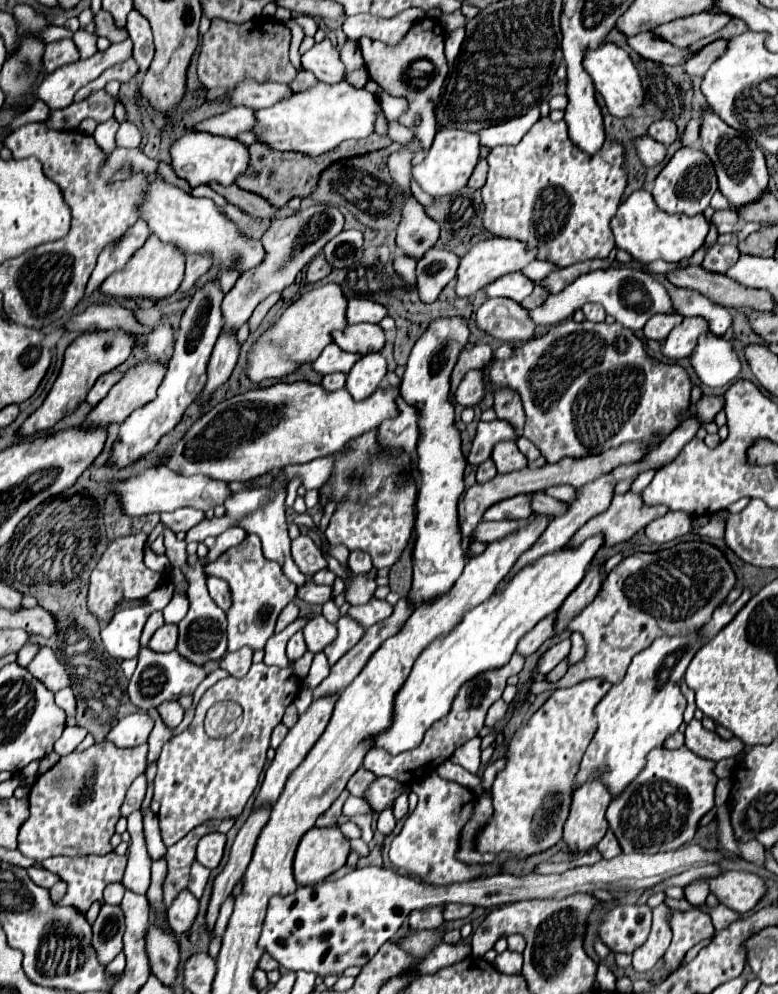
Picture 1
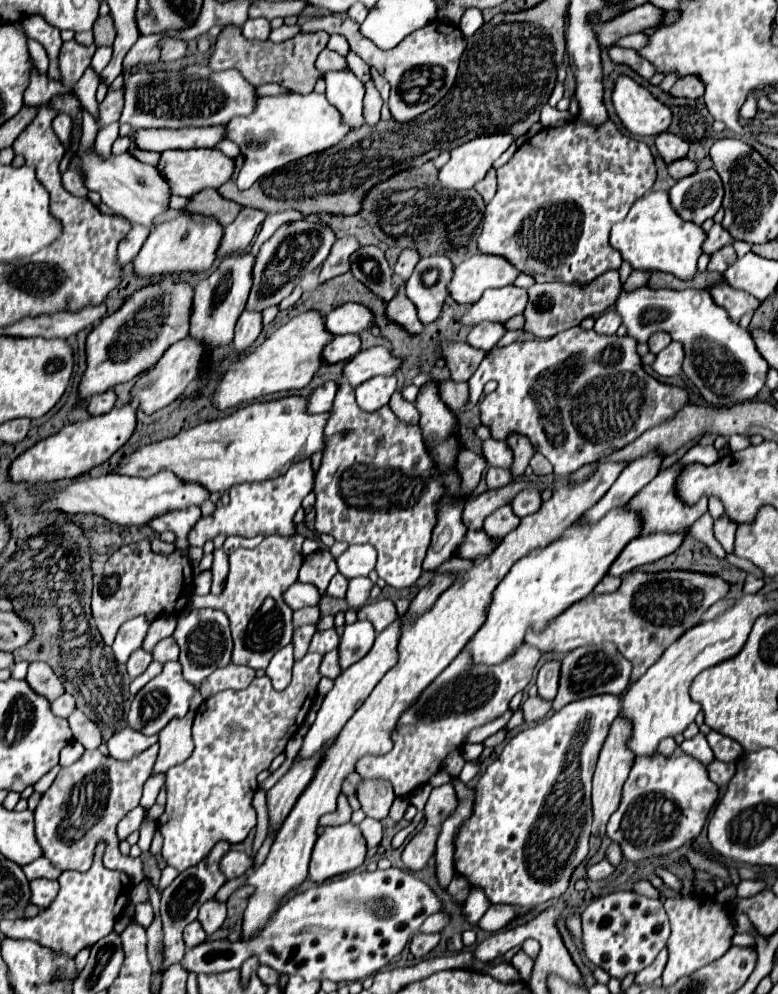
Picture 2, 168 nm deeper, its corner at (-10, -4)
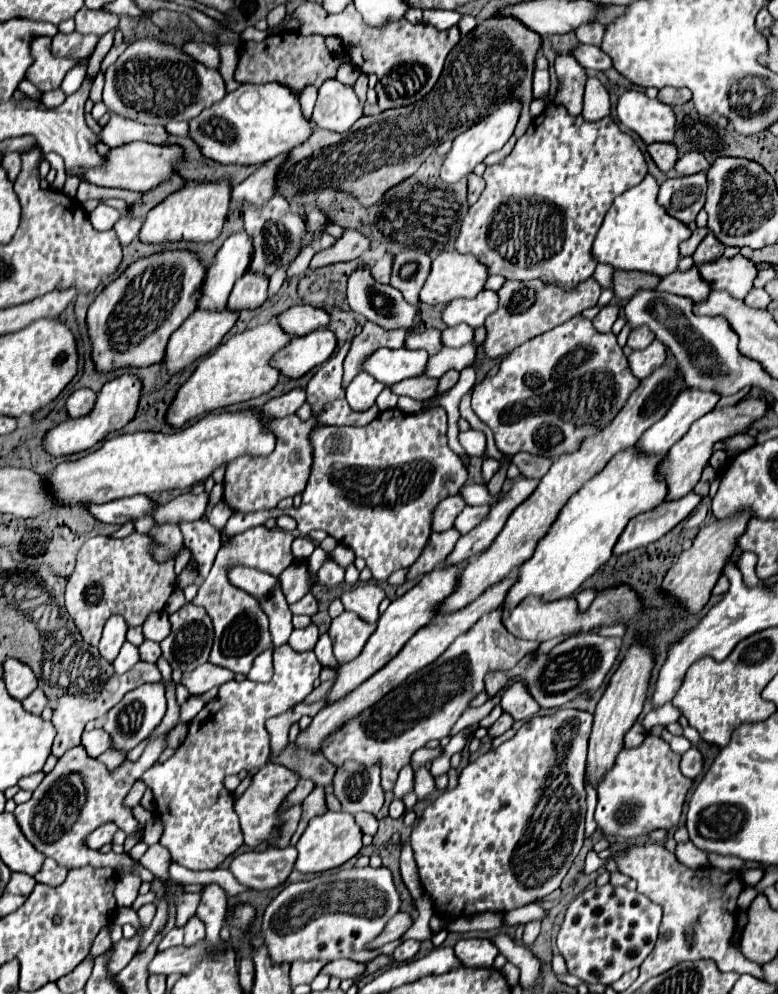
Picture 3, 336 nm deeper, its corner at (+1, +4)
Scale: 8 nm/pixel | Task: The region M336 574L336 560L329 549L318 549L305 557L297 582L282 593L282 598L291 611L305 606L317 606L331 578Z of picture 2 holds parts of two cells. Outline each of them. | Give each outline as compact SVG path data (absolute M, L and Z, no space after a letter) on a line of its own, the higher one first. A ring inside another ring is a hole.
M318 549L305 557L297 581L311 584L311 587L317 588L319 595L325 595L331 578L336 574L336 560L329 549Z
M297 581L282 593L282 598L287 607L290 607L291 611L295 611L305 606L317 606L321 595L316 587L311 587L311 584Z

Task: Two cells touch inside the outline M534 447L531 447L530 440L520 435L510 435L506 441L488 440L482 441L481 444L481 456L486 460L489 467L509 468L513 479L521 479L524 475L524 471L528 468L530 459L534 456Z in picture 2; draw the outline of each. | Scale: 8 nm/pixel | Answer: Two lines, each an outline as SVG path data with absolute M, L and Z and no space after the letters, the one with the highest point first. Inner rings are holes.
M510 435L505 441L513 452L510 473L513 479L521 479L524 471L528 468L530 459L535 454L534 447L531 447L530 440L520 435Z
M488 438L488 440L482 441L481 456L486 460L489 467L510 469L513 452L505 441Z

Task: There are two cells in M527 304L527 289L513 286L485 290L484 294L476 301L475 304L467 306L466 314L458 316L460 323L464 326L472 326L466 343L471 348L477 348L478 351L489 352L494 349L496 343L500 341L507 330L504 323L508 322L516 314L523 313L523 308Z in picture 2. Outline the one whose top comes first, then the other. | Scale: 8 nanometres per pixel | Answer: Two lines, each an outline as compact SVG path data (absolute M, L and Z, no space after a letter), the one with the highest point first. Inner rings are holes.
M513 286L485 290L475 304L467 306L466 314L458 316L464 326L477 326L480 323L504 325L516 314L523 313L527 304L527 289Z
M480 323L470 330L466 343L471 348L477 348L478 351L489 352L494 349L496 343L503 338L506 332L507 330L502 324Z

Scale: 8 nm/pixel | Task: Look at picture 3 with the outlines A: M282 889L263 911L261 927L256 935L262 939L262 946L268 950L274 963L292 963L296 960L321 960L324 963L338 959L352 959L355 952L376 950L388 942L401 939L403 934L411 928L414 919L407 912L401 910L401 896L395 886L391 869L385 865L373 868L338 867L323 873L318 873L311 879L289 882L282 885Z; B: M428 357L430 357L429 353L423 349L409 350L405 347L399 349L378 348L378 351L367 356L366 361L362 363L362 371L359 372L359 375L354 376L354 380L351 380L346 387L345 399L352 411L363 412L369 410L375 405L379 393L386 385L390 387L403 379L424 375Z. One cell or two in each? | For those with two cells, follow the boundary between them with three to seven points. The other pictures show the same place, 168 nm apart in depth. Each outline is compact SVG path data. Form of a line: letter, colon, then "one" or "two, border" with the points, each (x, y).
A: two, border (399, 912), (385, 924), (382, 932), (367, 946), (368, 948)
B: two, border (362, 371), (366, 371), (385, 385)

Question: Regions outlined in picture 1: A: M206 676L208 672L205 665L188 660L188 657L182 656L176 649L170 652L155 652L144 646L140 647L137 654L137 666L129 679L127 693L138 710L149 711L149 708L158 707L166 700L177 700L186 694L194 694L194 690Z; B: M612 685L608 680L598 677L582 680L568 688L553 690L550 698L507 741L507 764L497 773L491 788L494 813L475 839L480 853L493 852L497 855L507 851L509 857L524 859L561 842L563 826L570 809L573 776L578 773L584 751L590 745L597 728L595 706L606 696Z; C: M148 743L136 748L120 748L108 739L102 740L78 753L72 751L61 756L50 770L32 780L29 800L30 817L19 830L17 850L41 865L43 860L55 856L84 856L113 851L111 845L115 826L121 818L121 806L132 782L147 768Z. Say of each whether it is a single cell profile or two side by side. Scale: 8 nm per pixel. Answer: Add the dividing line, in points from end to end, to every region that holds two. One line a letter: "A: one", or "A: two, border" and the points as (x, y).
A: one
B: one
C: one

